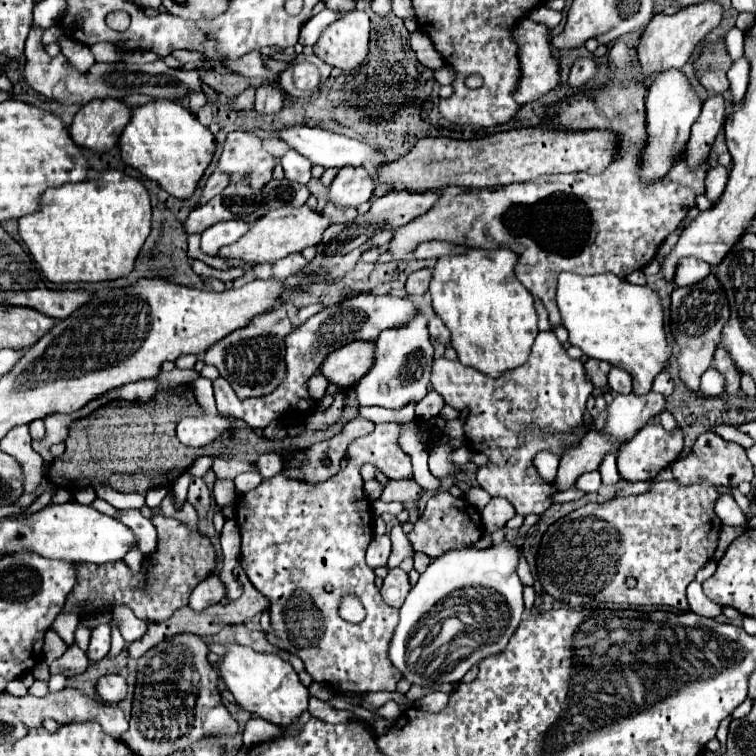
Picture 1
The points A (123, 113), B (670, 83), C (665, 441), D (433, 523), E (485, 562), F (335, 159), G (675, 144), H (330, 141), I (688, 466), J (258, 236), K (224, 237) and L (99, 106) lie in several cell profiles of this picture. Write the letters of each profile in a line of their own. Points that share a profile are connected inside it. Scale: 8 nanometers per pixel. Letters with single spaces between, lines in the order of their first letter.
A L
B G
C
D
E
F H
I
J
K

